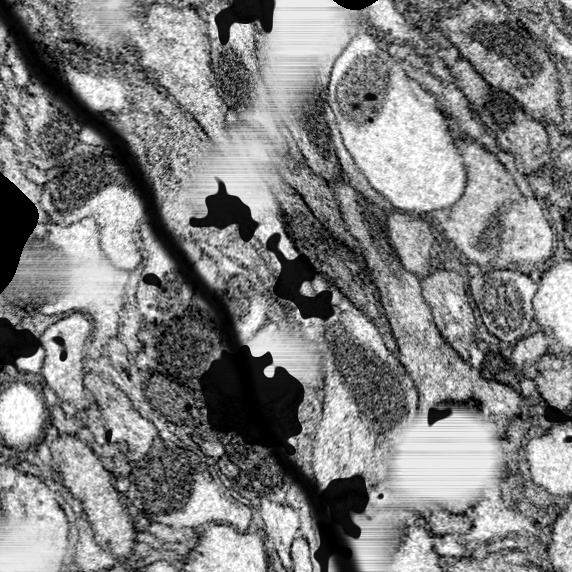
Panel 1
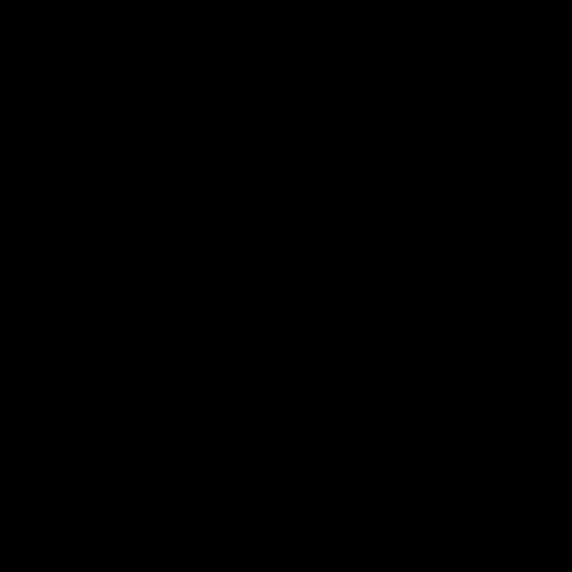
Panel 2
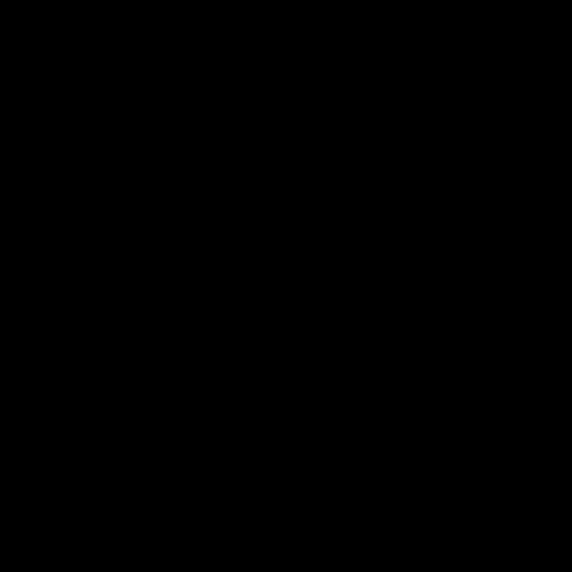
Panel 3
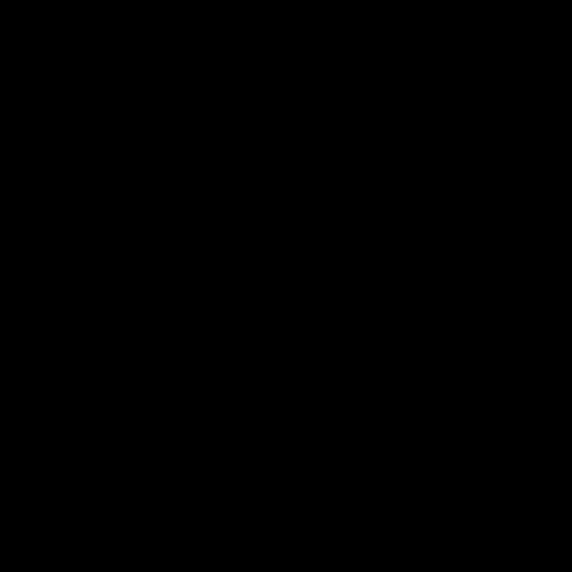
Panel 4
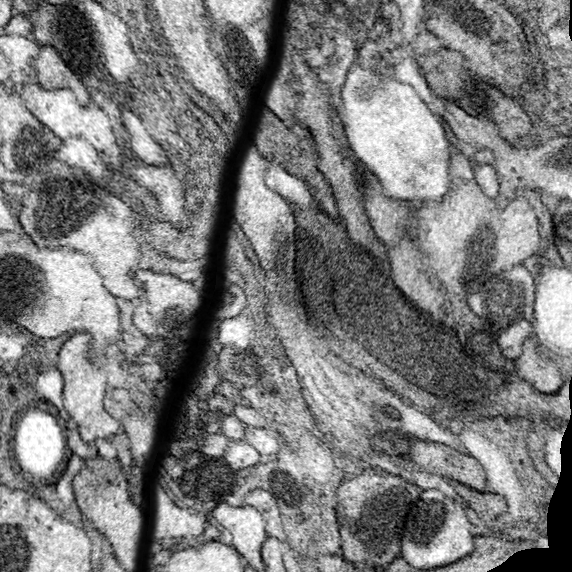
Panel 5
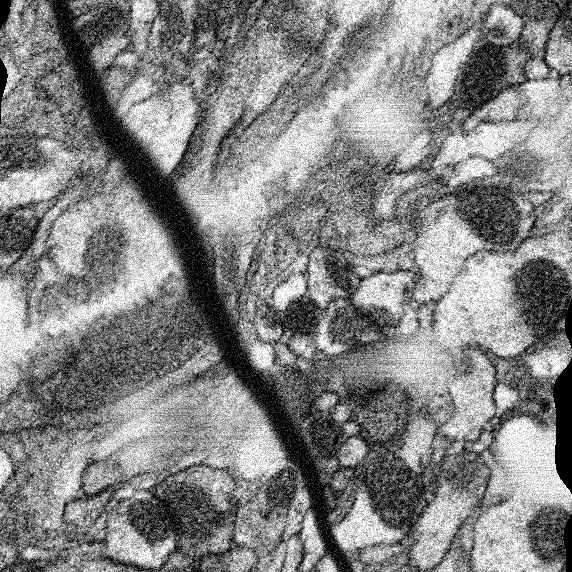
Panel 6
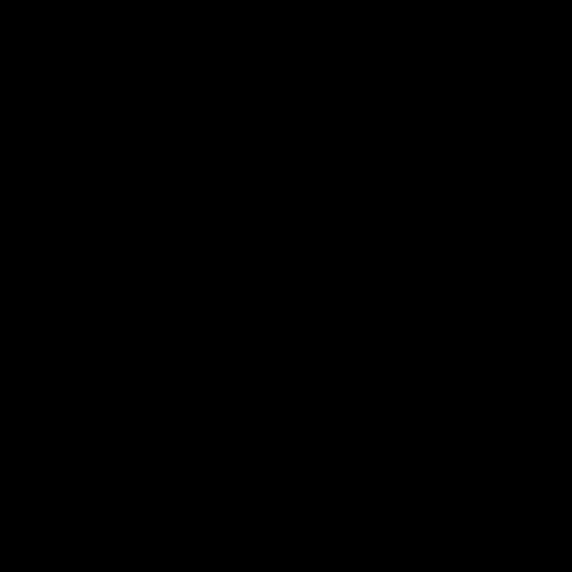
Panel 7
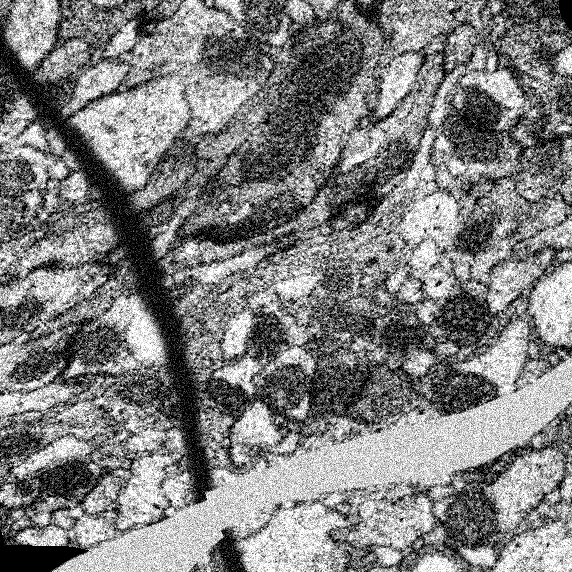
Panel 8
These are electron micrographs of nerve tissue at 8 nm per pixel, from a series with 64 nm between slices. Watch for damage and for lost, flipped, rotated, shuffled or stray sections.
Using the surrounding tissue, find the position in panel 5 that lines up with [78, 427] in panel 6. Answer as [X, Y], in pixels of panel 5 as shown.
[472, 420]

